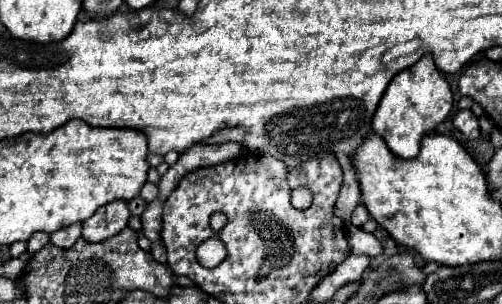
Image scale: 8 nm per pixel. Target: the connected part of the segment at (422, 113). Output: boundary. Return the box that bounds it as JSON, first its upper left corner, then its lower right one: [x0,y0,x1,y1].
[371,54,453,158]

